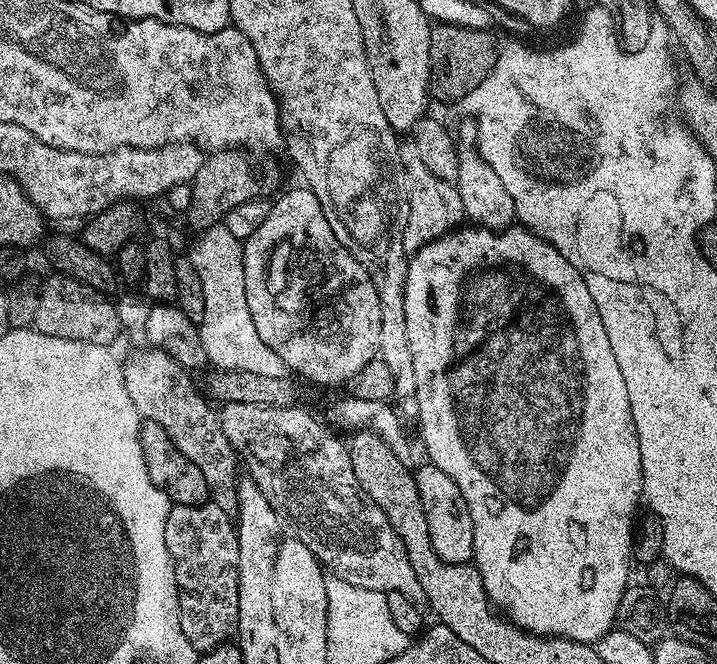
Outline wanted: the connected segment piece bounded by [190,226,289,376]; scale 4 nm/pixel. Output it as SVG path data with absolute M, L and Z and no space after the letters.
M223 226L205 228L199 233L196 245L190 251L192 264L198 270L198 278L202 278L202 294L206 298L204 317L198 321L200 330L200 346L209 365L217 369L248 370L255 374L283 376L289 373L288 367L258 338L258 330L254 330L254 318L250 318L250 306L246 306L246 278L244 277L244 245L230 230Z

